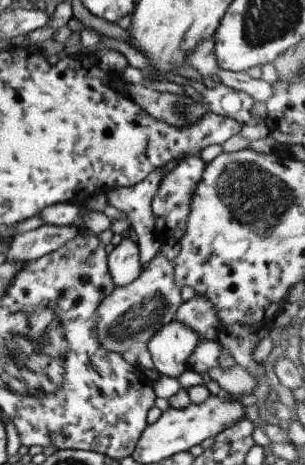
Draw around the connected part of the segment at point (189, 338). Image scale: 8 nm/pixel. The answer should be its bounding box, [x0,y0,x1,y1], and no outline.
[147,320,204,377]

